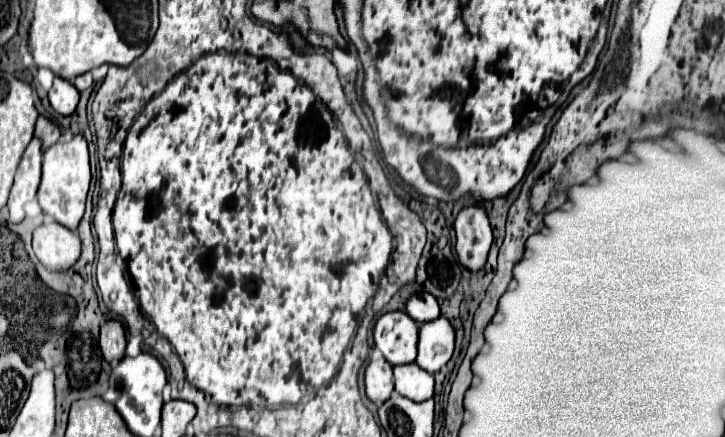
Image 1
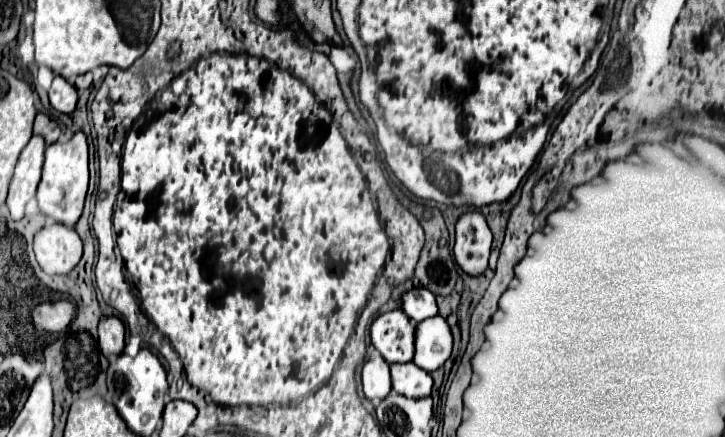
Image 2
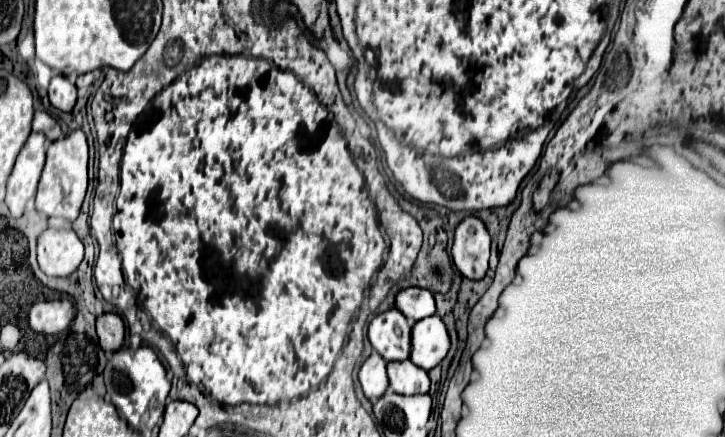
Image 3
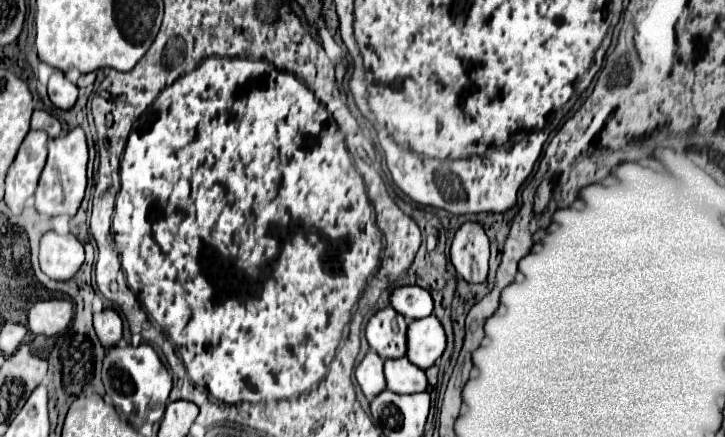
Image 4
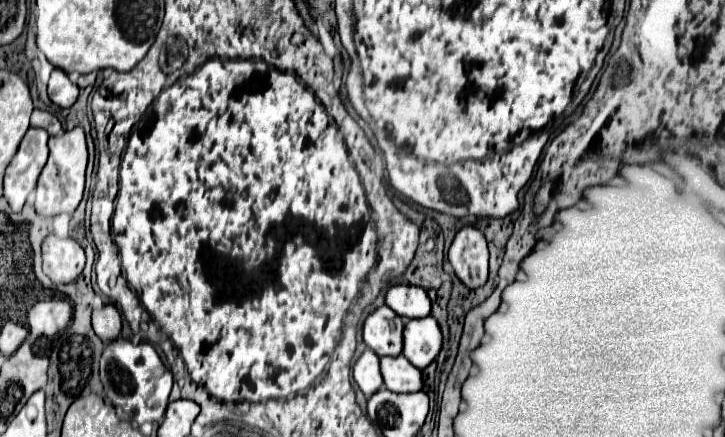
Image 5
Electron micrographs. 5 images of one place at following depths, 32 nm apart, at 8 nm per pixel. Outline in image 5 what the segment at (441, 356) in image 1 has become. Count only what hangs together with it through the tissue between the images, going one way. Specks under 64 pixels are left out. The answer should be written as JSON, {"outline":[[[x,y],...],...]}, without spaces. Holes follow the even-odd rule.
{"outline":[[[432,316],[406,320],[402,336],[402,356],[406,356],[410,364],[420,370],[426,368],[442,348],[442,334]]]}

